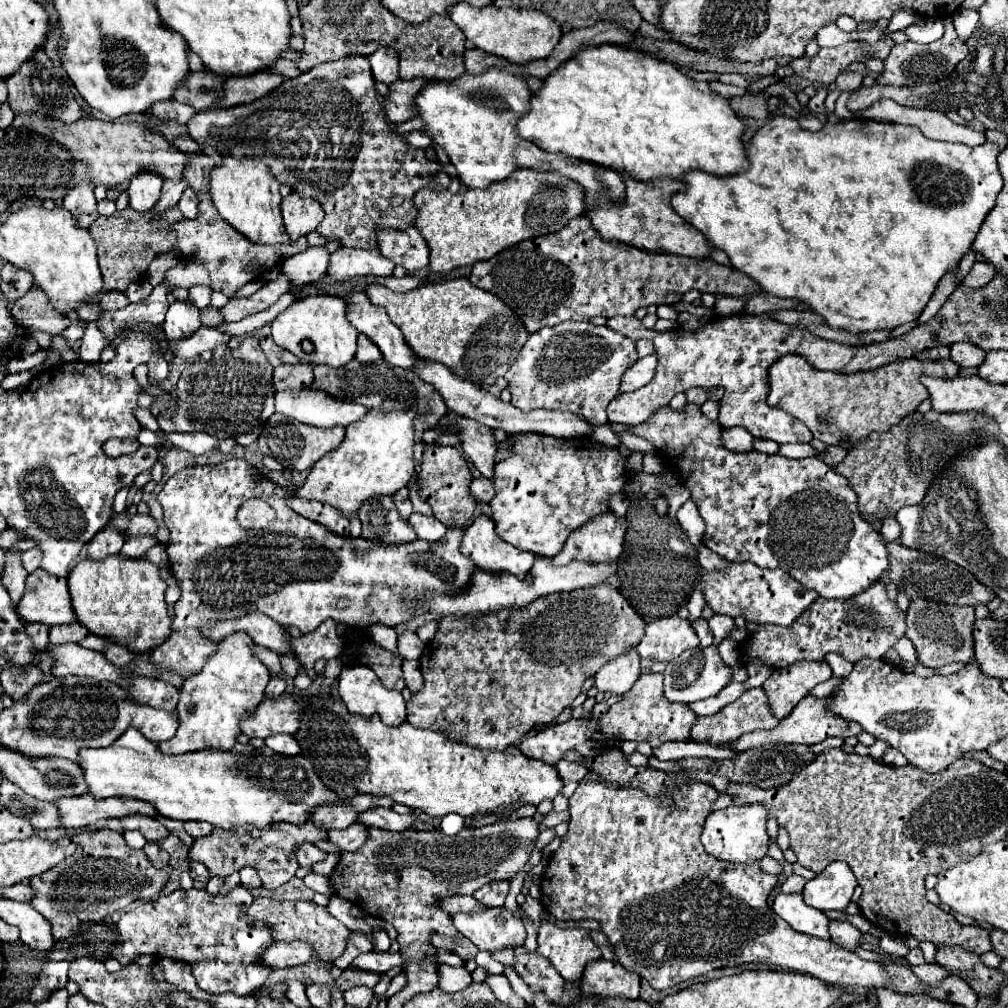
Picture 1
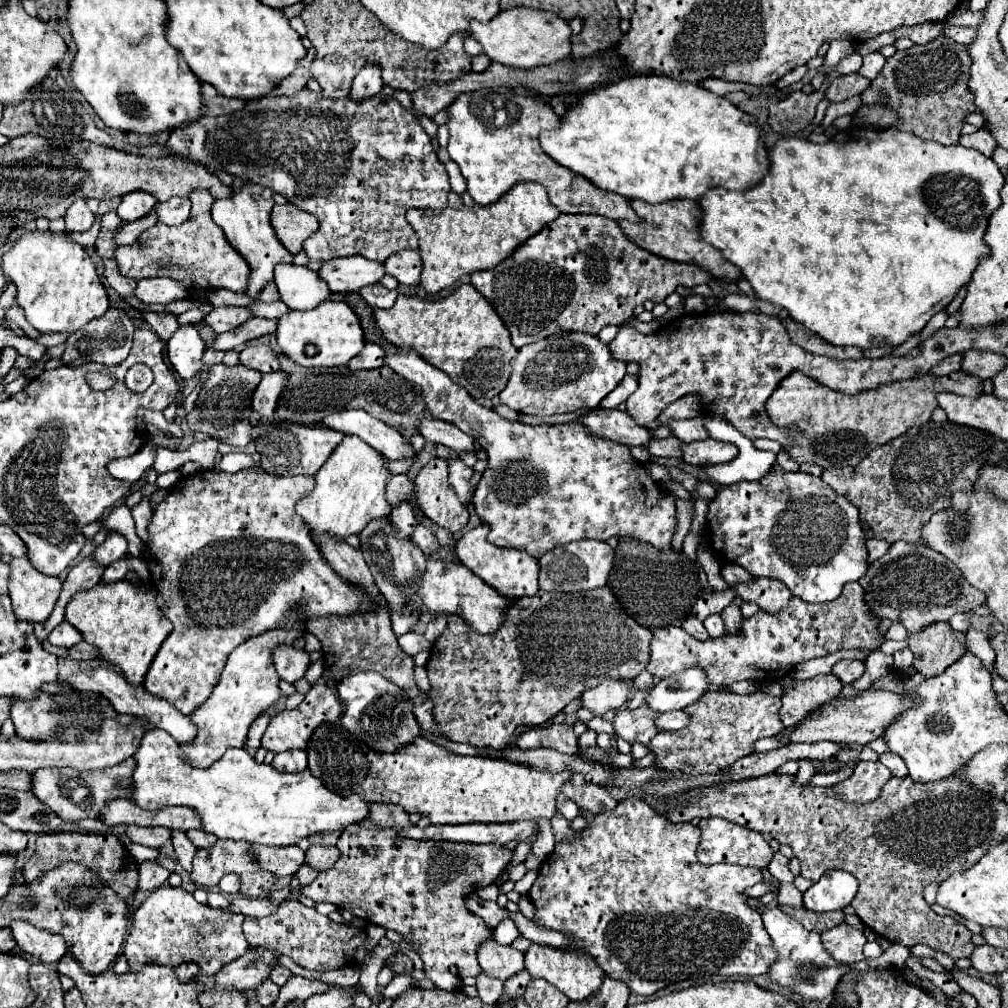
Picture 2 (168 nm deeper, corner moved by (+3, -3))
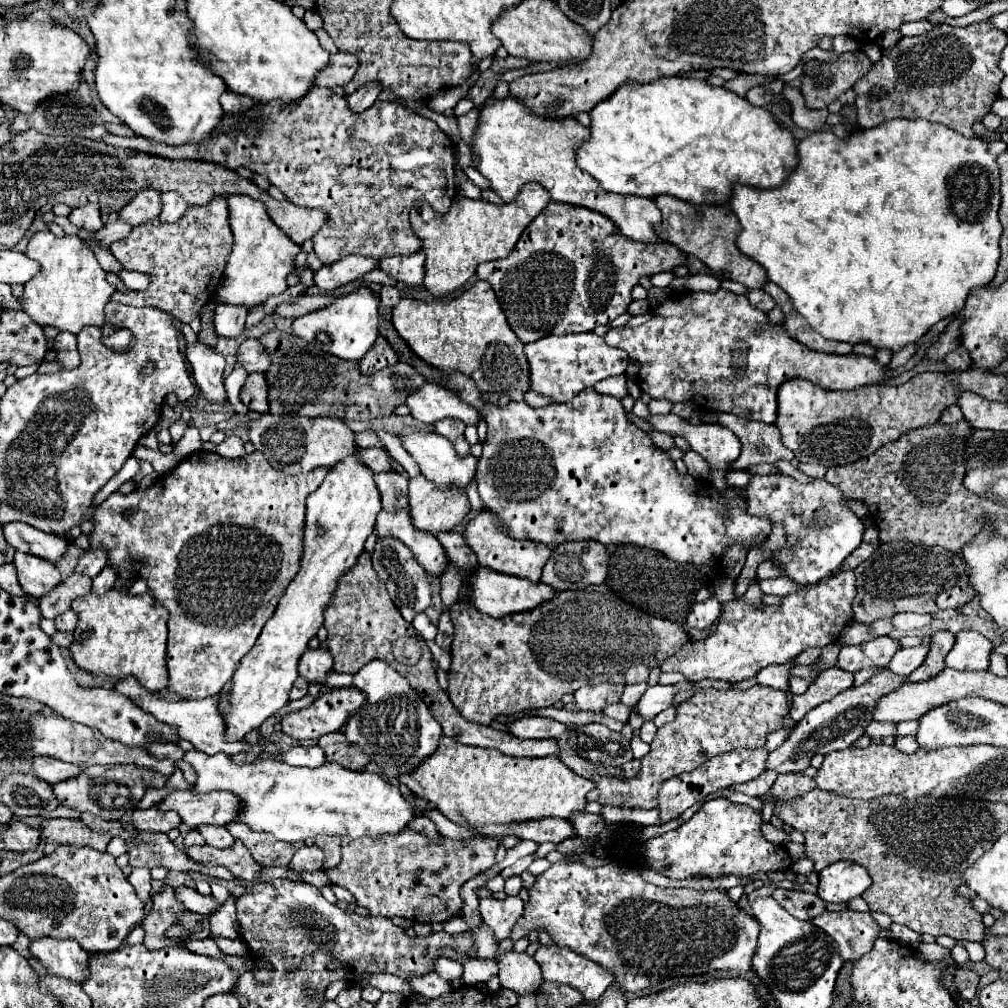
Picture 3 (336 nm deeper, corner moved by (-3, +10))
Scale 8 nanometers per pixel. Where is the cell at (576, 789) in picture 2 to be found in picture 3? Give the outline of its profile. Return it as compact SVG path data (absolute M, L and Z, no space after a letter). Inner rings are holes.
M755 685L747 691L699 689L689 701L677 707L677 715L671 723L657 729L657 735L651 743L651 751L641 759L641 771L635 777L617 781L609 779L607 775L603 777L595 775L591 777L595 789L587 793L587 799L611 807L629 807L629 809L657 807L659 803L657 793L663 781L677 777L681 773L689 773L691 769L697 769L707 759L719 753L727 753L741 747L757 749L759 745L765 745L767 735L781 729L783 725L783 717L787 713L785 695L787 693L763 685Z

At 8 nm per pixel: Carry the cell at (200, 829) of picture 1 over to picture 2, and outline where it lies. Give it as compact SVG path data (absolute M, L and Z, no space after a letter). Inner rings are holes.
M189 830L185 834L197 848L211 848L215 844L215 840L217 840L217 838L213 838L213 834L207 834L203 830Z

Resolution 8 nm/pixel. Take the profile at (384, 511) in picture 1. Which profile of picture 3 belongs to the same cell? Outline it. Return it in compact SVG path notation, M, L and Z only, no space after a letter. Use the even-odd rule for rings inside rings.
M387 537L387 539L379 539L373 551L373 569L377 571L379 579L385 583L387 593L391 597L391 601L397 605L397 609L401 611L405 621L411 621L417 613L425 611L431 603L431 587L429 587L429 579L427 573L423 571L423 567L413 559L413 553L407 545L403 545L401 541Z

